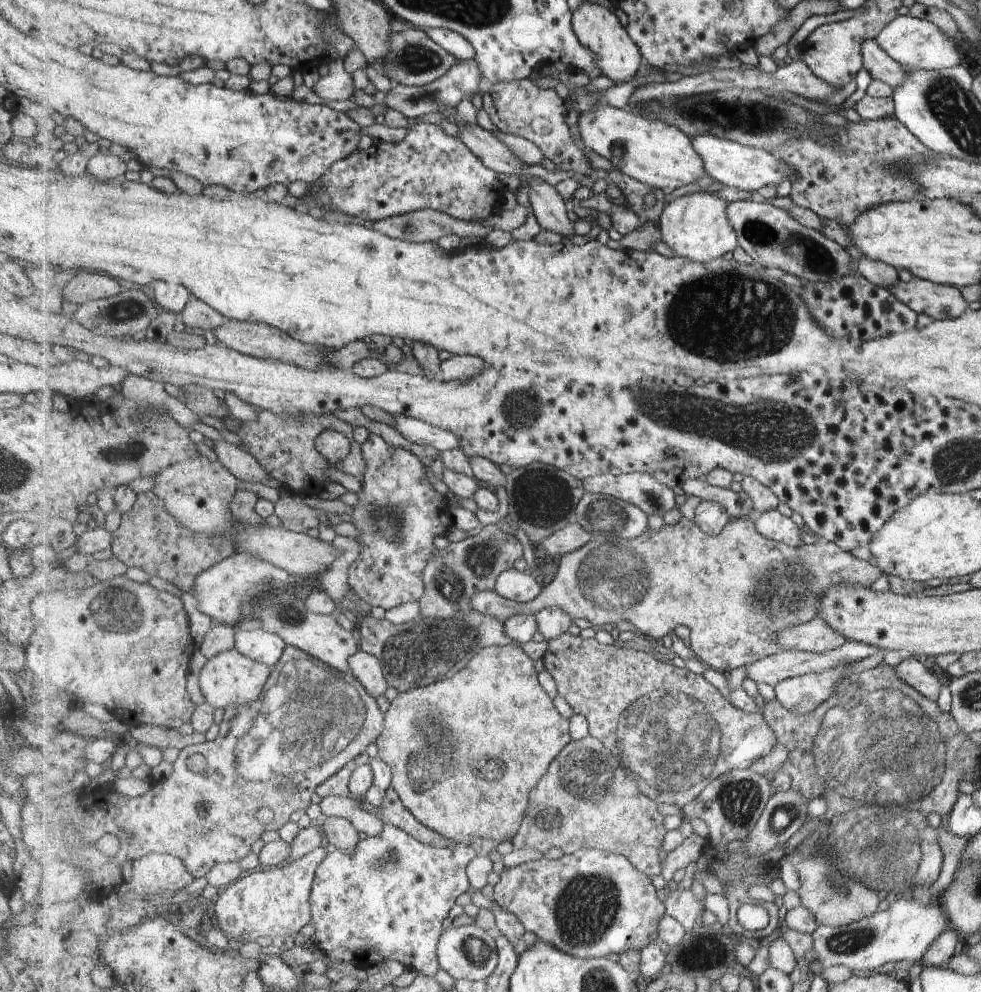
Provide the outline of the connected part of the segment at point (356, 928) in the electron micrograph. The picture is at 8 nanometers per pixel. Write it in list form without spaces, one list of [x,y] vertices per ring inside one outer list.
[[[385,823],[377,836],[366,836],[357,843],[353,852],[334,848],[318,866],[310,903],[312,908],[313,943],[319,950],[327,950],[338,960],[351,960],[361,969],[379,965],[384,960],[397,960],[418,974],[435,976],[439,969],[438,945],[444,934],[443,922],[455,906],[455,900],[465,894],[472,884],[468,866],[477,856],[473,846],[458,843],[447,848],[437,848],[421,842],[401,827]]]

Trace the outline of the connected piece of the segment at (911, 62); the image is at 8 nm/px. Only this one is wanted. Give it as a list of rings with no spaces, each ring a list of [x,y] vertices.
[[[908,14],[897,15],[885,25],[877,42],[885,49],[887,56],[898,62],[900,66],[915,67],[923,70],[937,70],[954,67],[959,62],[959,54],[955,50],[952,39],[947,37],[930,21],[913,18]]]

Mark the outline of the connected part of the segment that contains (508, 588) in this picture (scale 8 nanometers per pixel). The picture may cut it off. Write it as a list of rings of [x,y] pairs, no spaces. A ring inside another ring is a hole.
[[[511,569],[500,574],[495,591],[510,601],[531,602],[541,594],[541,586],[531,572]]]

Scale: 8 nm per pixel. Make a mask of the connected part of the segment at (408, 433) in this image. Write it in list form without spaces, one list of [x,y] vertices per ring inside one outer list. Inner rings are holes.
[[[402,414],[395,416],[394,427],[411,443],[429,445],[439,452],[459,448],[460,437],[450,430],[445,430],[421,419],[405,417]]]

